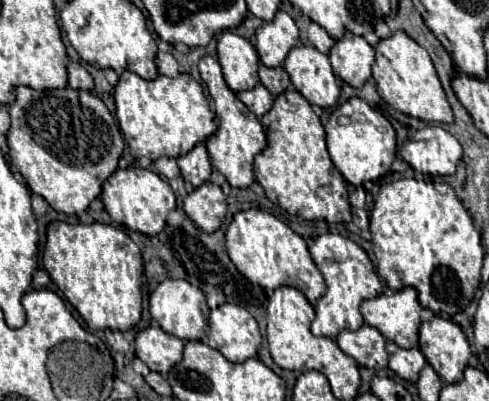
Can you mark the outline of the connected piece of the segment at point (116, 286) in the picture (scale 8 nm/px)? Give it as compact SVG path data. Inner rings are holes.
M53 221L47 227L43 267L91 331L129 331L141 319L143 259L125 231L105 223L69 225Z

